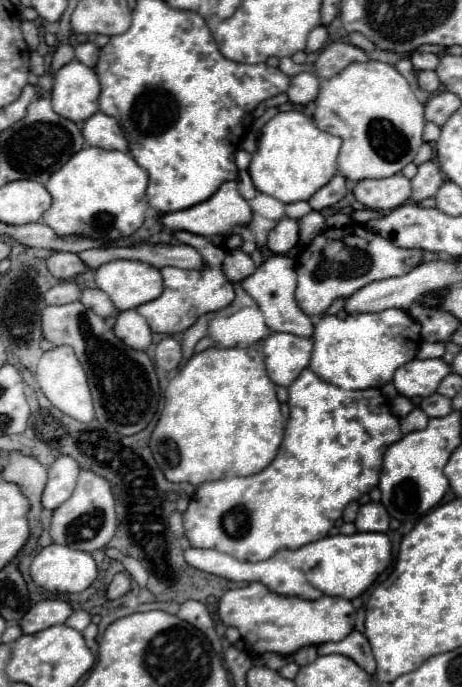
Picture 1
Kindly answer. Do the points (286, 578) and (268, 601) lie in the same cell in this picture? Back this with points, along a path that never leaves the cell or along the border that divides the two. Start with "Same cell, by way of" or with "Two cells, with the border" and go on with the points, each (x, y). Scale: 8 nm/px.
Two cells, with the border (235, 586), (259, 582), (268, 587), (273, 593), (277, 593), (277, 595), (299, 597), (299, 599), (304, 599), (305, 601), (316, 601), (321, 597)

